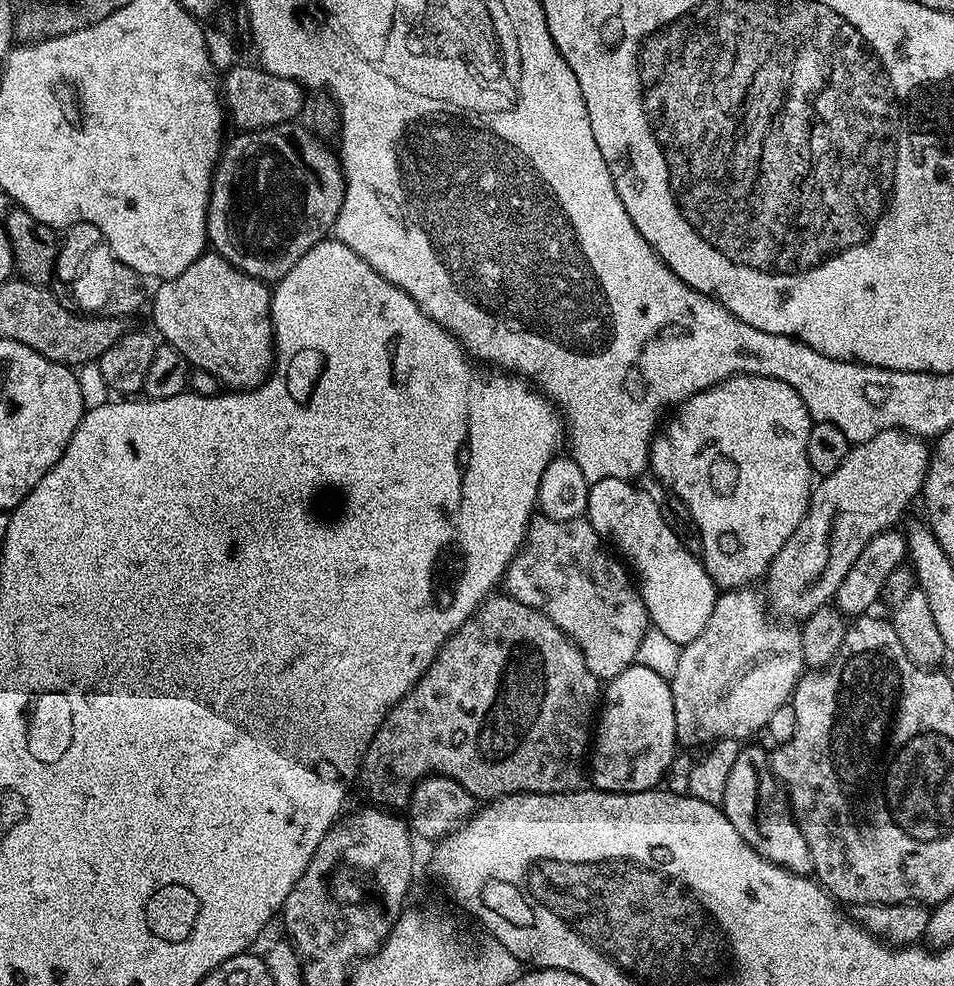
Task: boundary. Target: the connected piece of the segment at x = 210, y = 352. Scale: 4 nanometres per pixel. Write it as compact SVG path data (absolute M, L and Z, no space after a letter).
M205 254L198 257L190 266L186 266L186 270L182 270L182 274L178 274L172 280L166 280L155 285L156 297L151 297L150 308L152 304L152 320L156 323L155 331L160 331L159 339L163 343L169 344L174 350L178 350L188 359L189 365L193 369L201 368L215 376L221 385L227 386L232 390L247 390L250 388L258 388L265 380L268 379L272 365L274 363L274 333L272 331L272 292L269 285L262 280L255 280L250 274L246 274L242 269L236 267L230 260L224 259L219 254Z

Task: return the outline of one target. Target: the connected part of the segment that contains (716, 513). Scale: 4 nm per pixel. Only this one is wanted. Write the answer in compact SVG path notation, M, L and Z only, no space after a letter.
M731 376L729 380L724 380L721 384L716 384L713 388L708 388L704 392L694 394L690 399L685 400L671 413L672 421L668 424L668 429L661 431L652 437L652 449L648 455L651 475L656 475L668 489L671 495L678 497L686 506L690 506L690 514L694 514L696 532L700 536L700 544L704 547L702 559L704 568L710 574L710 578L720 590L731 590L733 588L747 588L755 585L756 579L763 577L769 566L774 562L778 550L786 546L786 538L798 530L798 522L808 509L808 503L812 500L812 489L814 487L814 473L810 462L806 458L806 442L810 442L810 430L814 423L811 414L806 410L806 402L794 390L794 386L786 386L778 378L766 378L765 376Z

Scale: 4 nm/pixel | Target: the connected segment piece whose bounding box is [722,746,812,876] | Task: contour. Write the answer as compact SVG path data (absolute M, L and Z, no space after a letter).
M741 747L738 758L734 758L734 766L730 766L730 778L726 778L722 805L726 818L730 818L730 826L734 826L734 830L738 830L738 834L742 834L745 842L762 854L762 858L799 876L808 876L812 872L810 846L796 825L788 797L772 774L769 753L747 747Z

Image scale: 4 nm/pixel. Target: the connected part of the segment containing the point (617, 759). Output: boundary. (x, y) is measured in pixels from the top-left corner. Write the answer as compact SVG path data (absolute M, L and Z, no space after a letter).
M635 663L607 681L594 728L591 787L602 792L651 792L665 779L677 753L674 698L666 677Z

